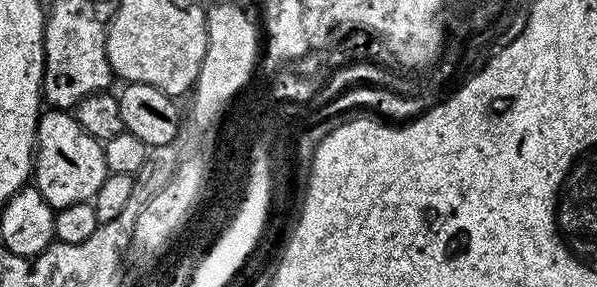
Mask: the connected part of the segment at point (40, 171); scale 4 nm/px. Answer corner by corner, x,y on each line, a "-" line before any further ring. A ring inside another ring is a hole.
46,110
38,118
38,139
34,149
34,170
32,173
33,187
40,190
40,194
57,210
64,206
76,206
76,202
93,201
96,190
100,190
106,177
106,163
104,162
103,141
92,138
84,126
80,126
77,115
66,110

